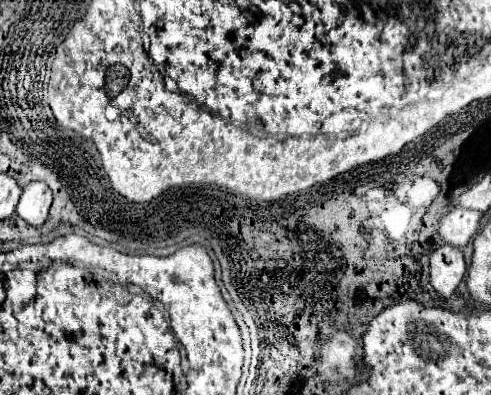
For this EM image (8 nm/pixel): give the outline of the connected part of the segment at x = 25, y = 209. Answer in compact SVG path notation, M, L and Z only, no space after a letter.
M30 183L24 187L16 213L32 227L42 227L48 219L48 209L52 205L52 191L46 183Z

